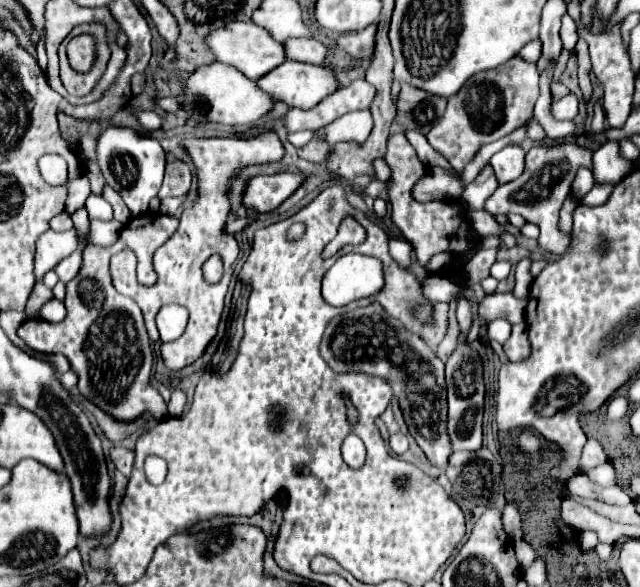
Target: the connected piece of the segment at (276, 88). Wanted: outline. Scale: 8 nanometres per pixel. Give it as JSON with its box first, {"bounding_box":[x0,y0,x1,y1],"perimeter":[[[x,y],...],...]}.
{"bounding_box":[256,61,336,109],"perimeter":[[[284,61],[264,77],[256,81],[256,85],[268,93],[272,99],[286,103],[288,107],[298,107],[298,109],[310,109],[316,103],[320,103],[326,95],[336,91],[336,79],[332,75],[330,67],[324,65],[310,65],[310,63],[298,63],[298,61]]]}

